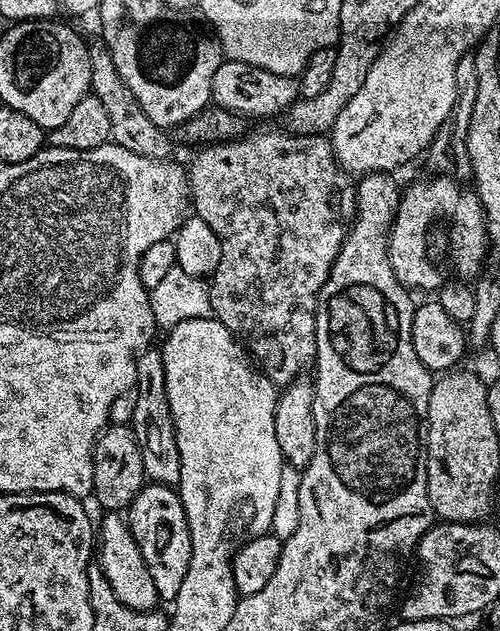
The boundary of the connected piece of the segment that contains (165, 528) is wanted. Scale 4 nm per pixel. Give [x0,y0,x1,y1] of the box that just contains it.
[125,483,191,602]

